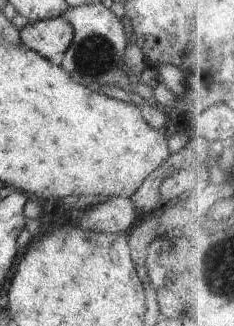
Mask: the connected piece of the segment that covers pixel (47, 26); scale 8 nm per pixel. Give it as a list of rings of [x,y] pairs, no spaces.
[[[63,18],[28,22],[19,31],[21,44],[19,48],[33,51],[43,58],[50,59],[56,54],[66,53],[73,40],[73,29]]]

